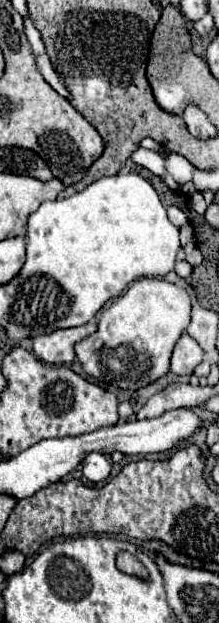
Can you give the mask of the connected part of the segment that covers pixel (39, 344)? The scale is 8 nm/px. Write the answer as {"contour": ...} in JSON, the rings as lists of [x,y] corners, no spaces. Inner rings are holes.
{"contour":[[[89,321],[81,327],[69,327],[69,329],[57,329],[49,335],[39,335],[33,339],[33,353],[51,365],[69,365],[75,359],[73,345],[81,339],[85,339],[89,333],[97,329],[95,321]]]}

